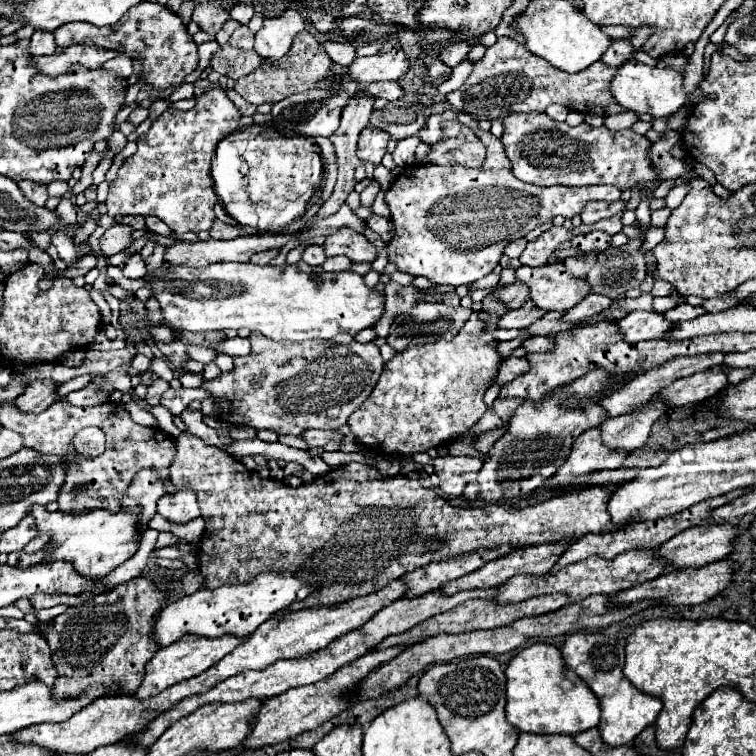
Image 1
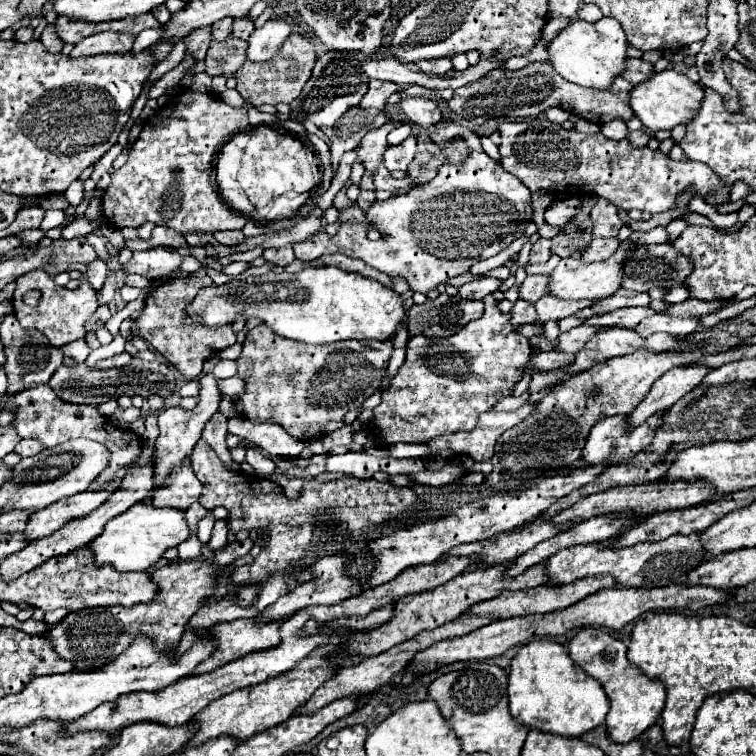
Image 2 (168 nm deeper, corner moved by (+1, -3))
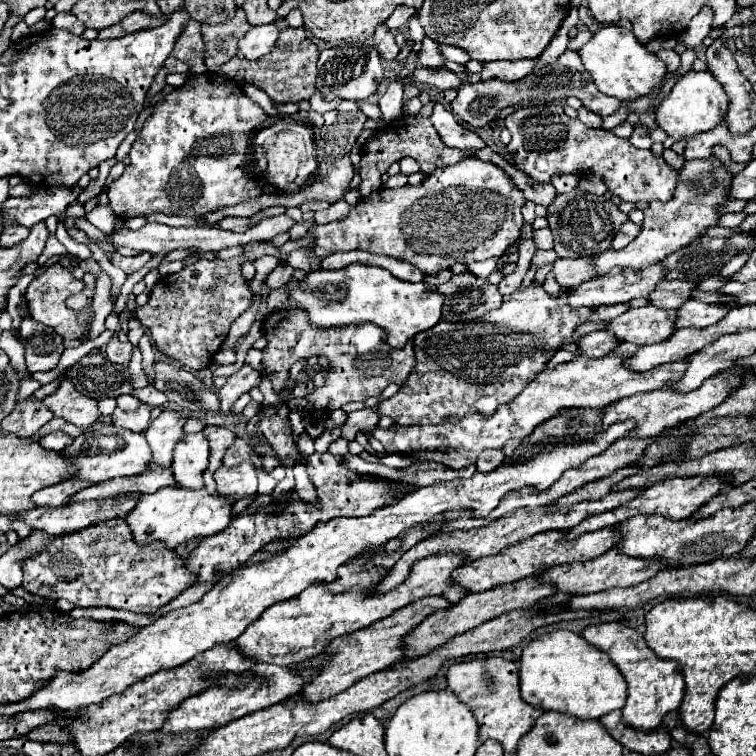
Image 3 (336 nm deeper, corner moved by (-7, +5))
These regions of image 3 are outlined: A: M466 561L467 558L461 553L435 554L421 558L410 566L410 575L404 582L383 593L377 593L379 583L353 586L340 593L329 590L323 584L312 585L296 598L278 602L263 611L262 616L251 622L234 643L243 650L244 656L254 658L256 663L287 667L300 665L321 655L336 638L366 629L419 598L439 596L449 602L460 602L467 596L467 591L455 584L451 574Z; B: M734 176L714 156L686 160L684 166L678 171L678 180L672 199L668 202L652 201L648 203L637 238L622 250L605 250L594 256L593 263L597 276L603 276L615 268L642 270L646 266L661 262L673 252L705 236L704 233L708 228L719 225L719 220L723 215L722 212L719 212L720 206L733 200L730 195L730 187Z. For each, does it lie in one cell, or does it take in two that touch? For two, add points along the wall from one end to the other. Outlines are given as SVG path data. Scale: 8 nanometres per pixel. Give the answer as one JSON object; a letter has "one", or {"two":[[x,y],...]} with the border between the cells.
{"A":"one","B":"one"}

